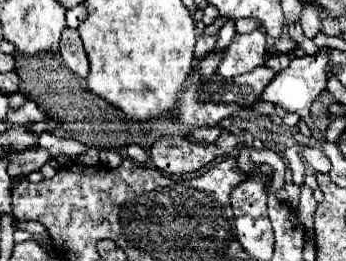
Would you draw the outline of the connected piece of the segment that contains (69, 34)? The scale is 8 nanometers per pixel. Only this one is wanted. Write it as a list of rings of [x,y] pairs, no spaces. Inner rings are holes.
[[[66,28],[60,40],[60,54],[66,62],[66,66],[80,78],[86,78],[90,72],[88,58],[84,54],[84,46],[80,42],[80,34],[72,28]]]

